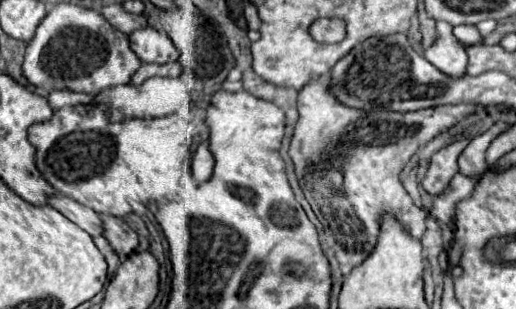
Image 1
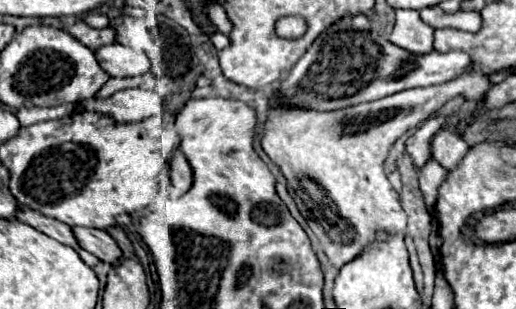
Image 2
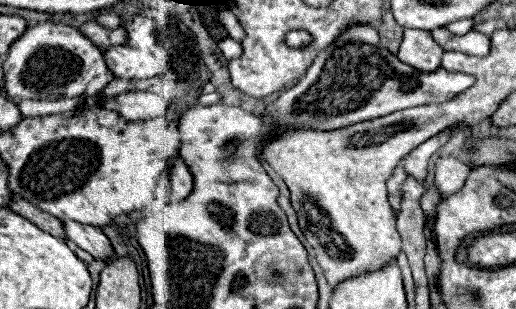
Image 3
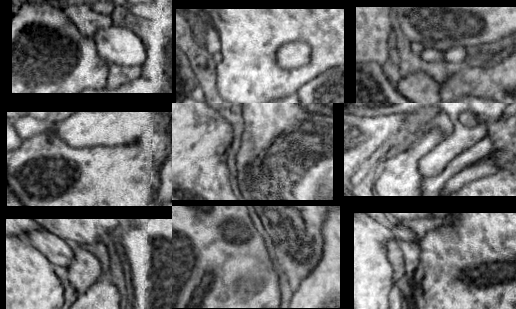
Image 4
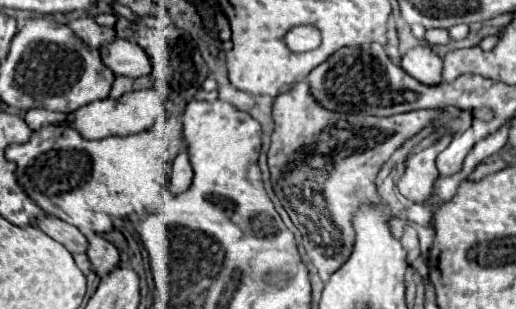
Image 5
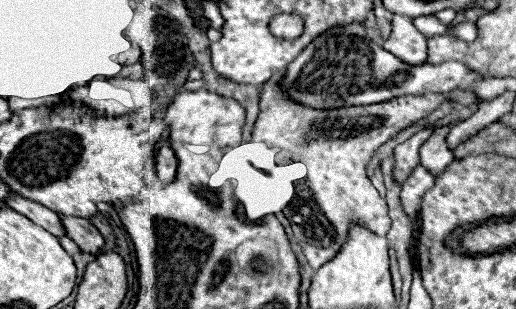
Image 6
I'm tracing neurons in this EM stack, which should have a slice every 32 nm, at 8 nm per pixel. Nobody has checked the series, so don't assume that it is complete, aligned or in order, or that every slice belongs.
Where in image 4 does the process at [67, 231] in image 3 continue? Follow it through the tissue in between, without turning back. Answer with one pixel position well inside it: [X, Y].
[85, 272]

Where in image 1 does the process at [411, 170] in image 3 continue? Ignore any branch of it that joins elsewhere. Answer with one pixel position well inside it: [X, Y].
[443, 165]

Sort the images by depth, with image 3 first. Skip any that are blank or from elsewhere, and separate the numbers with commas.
3, 2, 6, 1, 5, 4

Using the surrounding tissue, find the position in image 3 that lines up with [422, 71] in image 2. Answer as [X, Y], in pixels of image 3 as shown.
[428, 91]

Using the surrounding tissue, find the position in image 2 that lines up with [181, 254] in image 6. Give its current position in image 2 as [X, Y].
[201, 260]

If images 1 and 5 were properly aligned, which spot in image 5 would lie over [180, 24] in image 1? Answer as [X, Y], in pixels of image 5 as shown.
[153, 37]

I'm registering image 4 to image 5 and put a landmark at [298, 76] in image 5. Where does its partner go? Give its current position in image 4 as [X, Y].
[286, 92]

